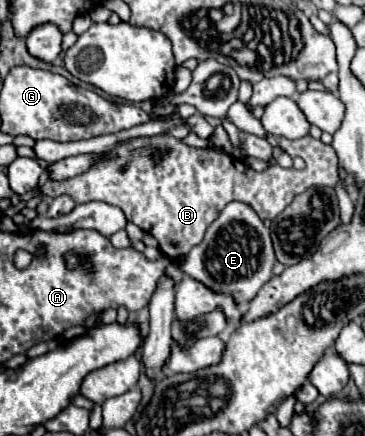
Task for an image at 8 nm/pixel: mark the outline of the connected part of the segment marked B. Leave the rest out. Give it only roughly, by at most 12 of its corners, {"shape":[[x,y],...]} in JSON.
{"shape":[[170,134],[130,138],[42,194],[100,200],[172,262],[234,200],[274,220],[338,182],[332,146],[254,172]]}

